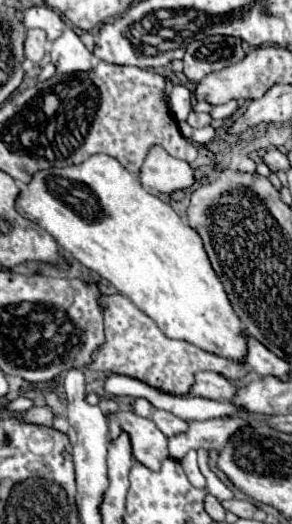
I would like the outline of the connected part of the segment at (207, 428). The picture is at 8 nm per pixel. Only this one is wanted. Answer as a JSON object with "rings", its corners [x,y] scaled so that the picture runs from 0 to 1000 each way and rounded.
{"rings":[[[716,800],[640,803],[640,823],[579,834],[579,872],[627,876],[647,857],[736,857],[757,861],[777,838],[846,811],[839,800]]]}

